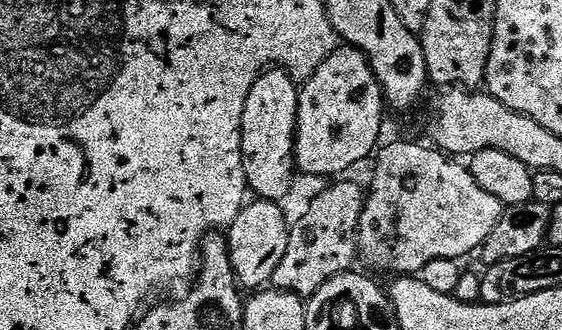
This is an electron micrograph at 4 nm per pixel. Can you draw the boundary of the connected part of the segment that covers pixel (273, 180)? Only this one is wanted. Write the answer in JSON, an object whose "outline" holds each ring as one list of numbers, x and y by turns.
{"outline":[[280,66,270,67,257,77,247,94,241,119,241,153,248,191,254,197,284,201,293,184,295,161,293,141,297,139,297,98,299,84]]}

